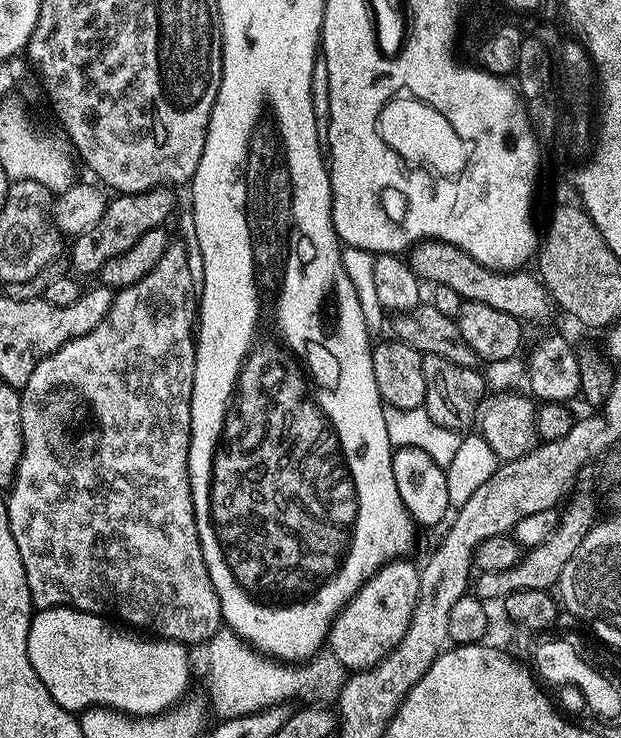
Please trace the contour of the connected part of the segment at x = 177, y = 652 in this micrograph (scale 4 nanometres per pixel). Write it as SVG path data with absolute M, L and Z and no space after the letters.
M76 608L39 609L33 615L28 635L30 666L34 666L34 674L42 678L42 686L50 690L50 698L73 714L83 713L85 708L93 706L114 708L133 715L155 715L170 708L188 682L188 652L189 649L176 640L149 638L103 615L80 612Z

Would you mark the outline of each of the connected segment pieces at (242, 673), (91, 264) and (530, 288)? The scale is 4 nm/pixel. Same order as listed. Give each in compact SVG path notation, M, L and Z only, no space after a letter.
M221 628L207 641L208 648L208 682L212 696L212 706L217 717L232 719L234 717L253 716L268 708L281 707L294 698L300 698L304 704L335 703L348 681L350 670L338 661L338 656L331 648L324 647L313 656L312 663L297 666L265 656L257 652L251 645L245 644L240 636L229 628Z
M161 186L151 188L145 192L125 192L116 194L109 199L108 209L94 222L90 230L86 230L81 236L75 237L72 244L72 264L80 272L99 273L100 267L103 266L110 258L118 254L124 254L146 234L146 230L165 227L169 222L168 219L177 211L176 196L171 187Z
M425 238L417 240L407 249L406 259L421 281L439 282L450 286L460 295L461 301L473 300L490 306L493 310L506 310L513 318L521 322L534 320L550 308L547 288L528 270L495 270L482 266L466 250L447 244L441 240Z

